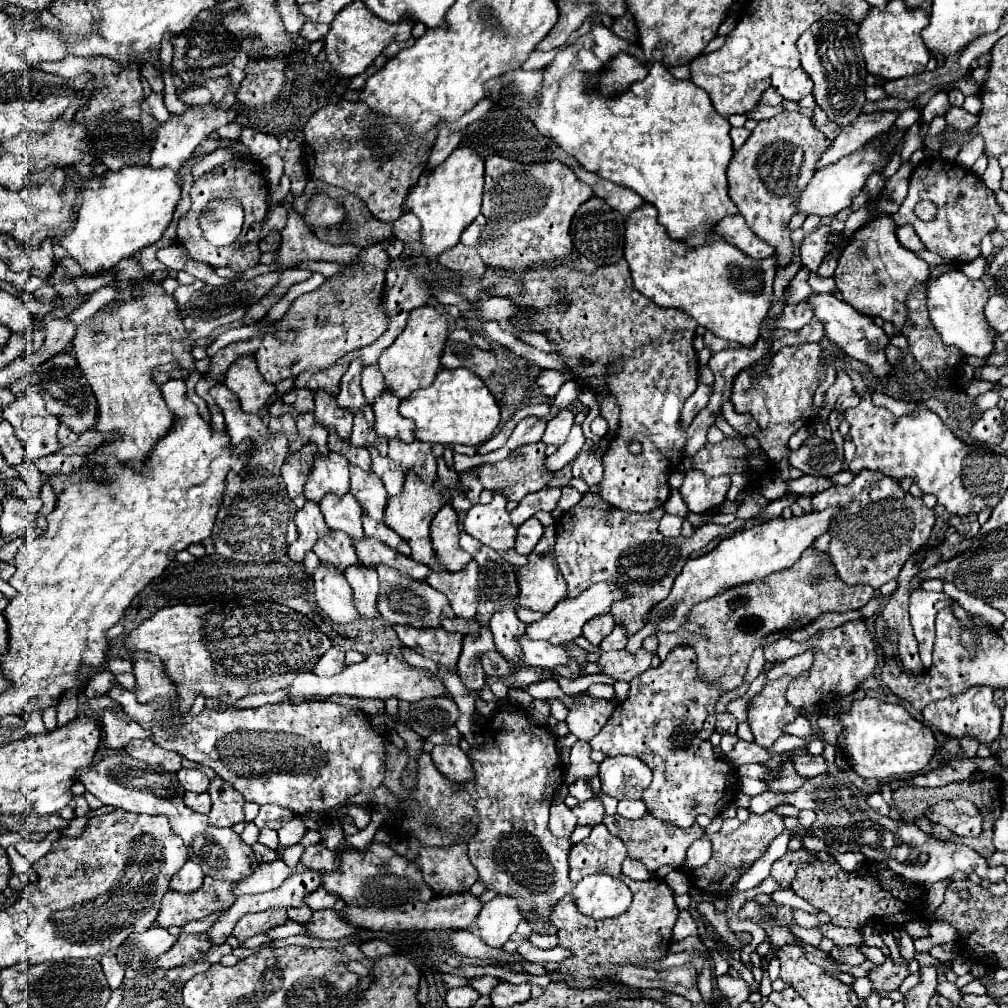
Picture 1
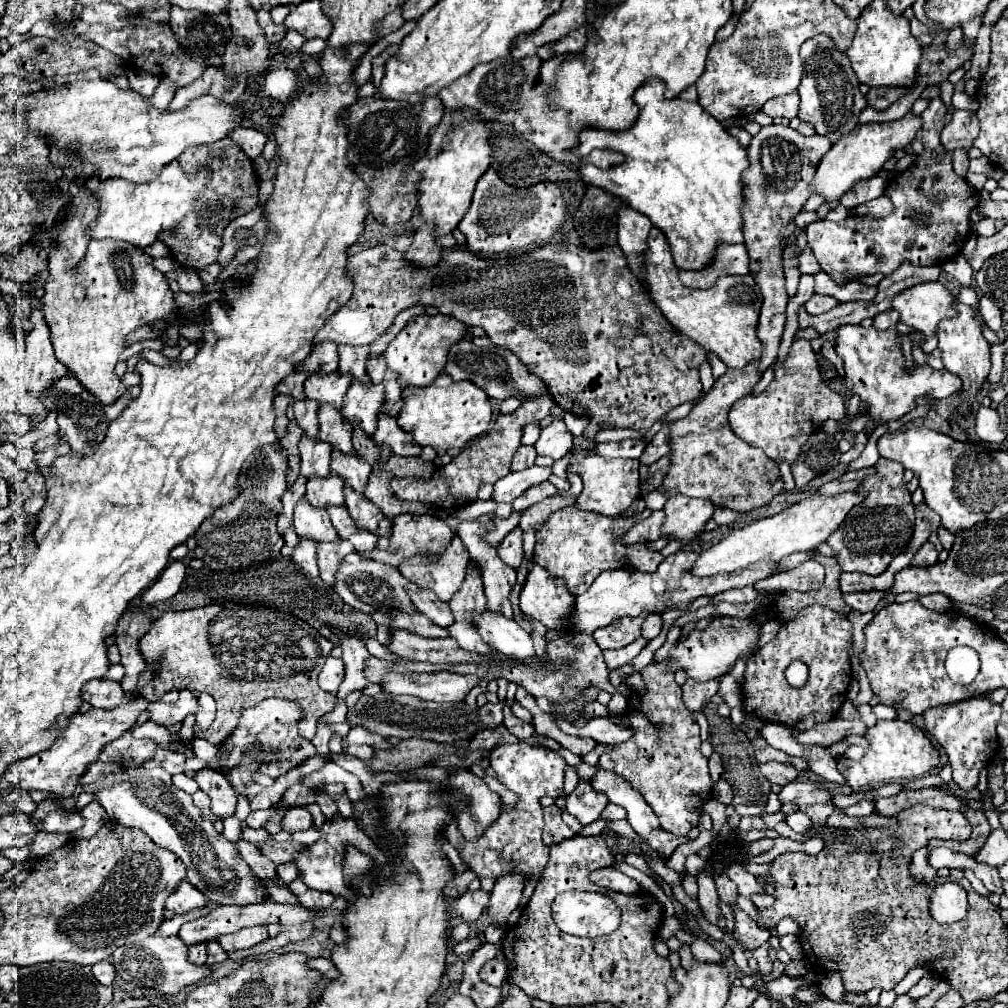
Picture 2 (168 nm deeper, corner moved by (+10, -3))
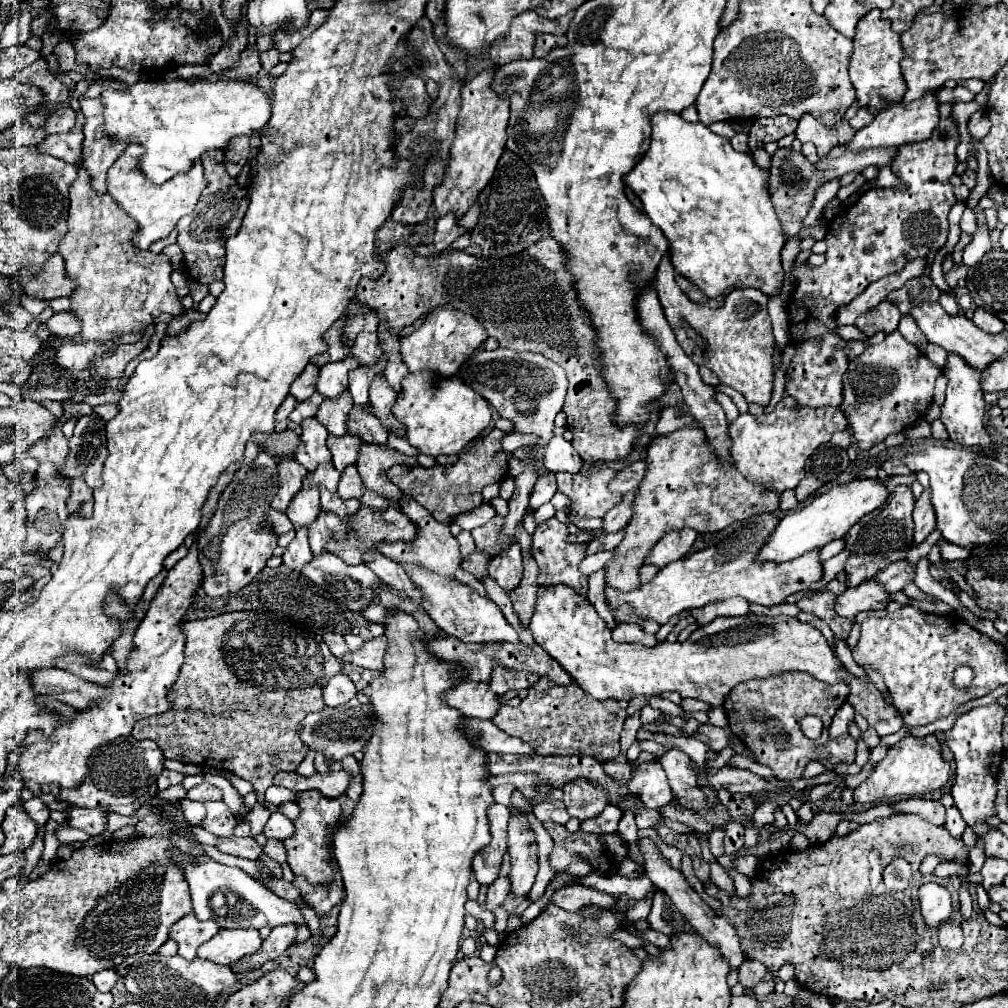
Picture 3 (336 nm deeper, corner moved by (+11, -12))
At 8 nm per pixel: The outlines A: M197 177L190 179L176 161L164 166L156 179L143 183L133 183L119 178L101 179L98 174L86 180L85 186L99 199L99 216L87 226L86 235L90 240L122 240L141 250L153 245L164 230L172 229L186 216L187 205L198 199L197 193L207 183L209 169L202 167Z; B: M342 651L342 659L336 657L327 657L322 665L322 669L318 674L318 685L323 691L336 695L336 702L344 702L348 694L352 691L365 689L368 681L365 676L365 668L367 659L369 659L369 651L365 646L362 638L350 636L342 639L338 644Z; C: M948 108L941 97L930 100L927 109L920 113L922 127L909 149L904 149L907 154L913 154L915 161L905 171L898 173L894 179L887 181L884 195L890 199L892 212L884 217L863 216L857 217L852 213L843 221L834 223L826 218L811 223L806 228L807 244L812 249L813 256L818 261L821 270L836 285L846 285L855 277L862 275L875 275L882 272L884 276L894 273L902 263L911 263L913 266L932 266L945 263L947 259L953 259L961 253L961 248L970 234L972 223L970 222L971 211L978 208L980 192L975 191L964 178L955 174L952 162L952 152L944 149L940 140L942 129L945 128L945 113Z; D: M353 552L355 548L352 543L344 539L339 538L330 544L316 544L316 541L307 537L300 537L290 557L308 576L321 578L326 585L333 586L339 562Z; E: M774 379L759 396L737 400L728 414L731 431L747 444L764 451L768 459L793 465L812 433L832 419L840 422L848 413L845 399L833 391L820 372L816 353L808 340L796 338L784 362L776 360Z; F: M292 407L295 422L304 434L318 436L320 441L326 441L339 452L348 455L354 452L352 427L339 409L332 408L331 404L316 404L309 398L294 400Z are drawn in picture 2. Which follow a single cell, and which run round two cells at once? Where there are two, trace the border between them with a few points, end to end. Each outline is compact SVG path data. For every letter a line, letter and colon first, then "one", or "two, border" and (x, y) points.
A: one
B: two, border (342, 659), (345, 673), (336, 694)
C: one
D: two, border (317, 544), (315, 560), (320, 577)
E: one
F: two, border (320, 404), (317, 409), (318, 435)

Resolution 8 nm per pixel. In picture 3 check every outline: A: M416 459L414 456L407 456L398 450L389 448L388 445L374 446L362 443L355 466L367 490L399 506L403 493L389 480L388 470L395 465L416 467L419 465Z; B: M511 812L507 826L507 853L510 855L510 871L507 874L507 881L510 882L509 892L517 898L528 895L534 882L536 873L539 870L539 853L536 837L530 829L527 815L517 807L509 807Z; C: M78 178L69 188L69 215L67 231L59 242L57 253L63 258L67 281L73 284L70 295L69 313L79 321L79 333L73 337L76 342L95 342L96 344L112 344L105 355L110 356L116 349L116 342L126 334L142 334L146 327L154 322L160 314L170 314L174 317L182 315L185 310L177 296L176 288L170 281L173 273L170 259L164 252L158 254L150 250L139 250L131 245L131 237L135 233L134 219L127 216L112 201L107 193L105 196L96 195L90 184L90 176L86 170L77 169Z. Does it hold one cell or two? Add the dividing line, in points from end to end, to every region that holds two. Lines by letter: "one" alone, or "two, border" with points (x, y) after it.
A: one
B: one
C: one

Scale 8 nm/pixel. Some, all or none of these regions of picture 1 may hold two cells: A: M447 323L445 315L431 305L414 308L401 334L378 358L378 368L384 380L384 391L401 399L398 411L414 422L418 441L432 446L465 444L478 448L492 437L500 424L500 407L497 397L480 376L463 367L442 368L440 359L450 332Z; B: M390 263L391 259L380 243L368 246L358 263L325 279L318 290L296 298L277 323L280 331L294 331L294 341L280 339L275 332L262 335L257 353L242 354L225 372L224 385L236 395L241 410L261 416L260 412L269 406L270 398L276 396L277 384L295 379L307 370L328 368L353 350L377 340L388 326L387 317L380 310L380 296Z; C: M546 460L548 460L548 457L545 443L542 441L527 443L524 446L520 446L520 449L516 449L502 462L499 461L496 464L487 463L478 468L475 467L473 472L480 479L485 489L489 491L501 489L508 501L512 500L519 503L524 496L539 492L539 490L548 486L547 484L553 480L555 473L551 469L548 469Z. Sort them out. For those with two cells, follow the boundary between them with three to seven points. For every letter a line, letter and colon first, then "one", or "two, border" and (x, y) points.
A: two, border (441, 367), (426, 387), (415, 389), (401, 399)
B: two, border (254, 355), (256, 368), (260, 375), (266, 381), (275, 385)
C: one

